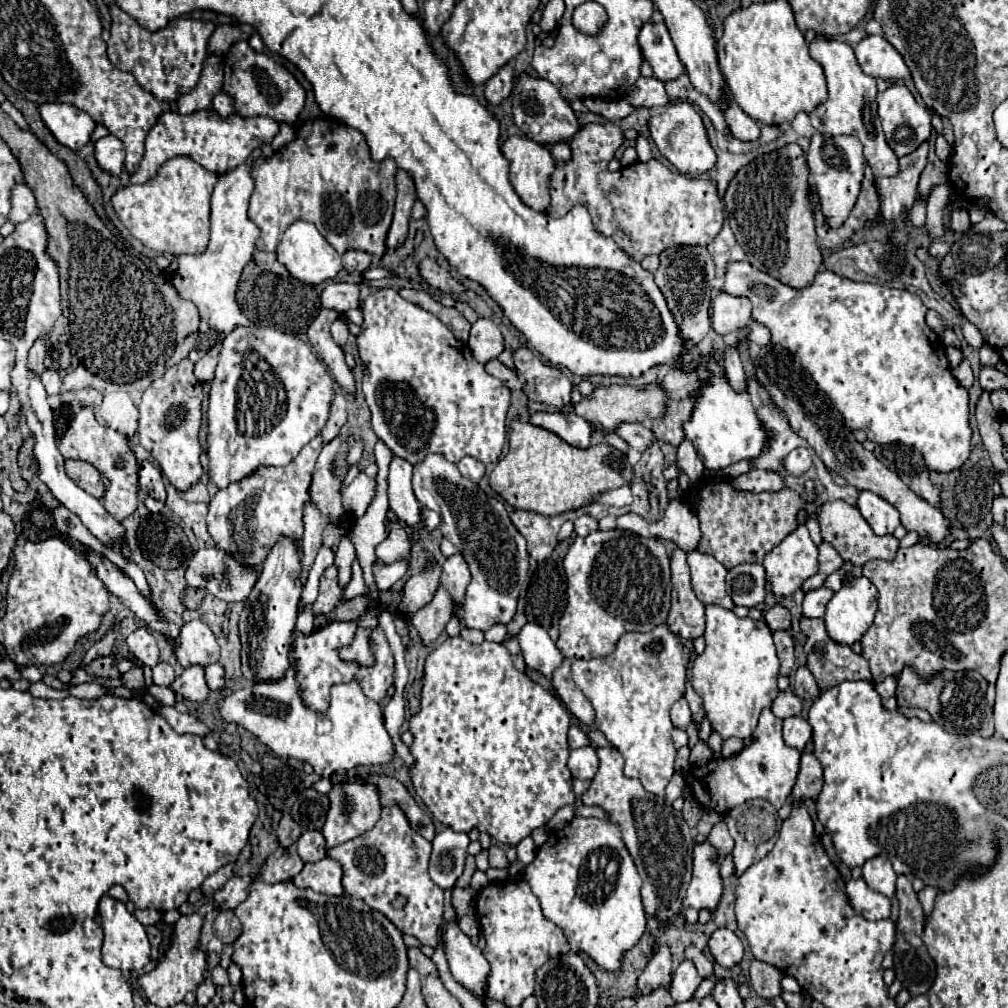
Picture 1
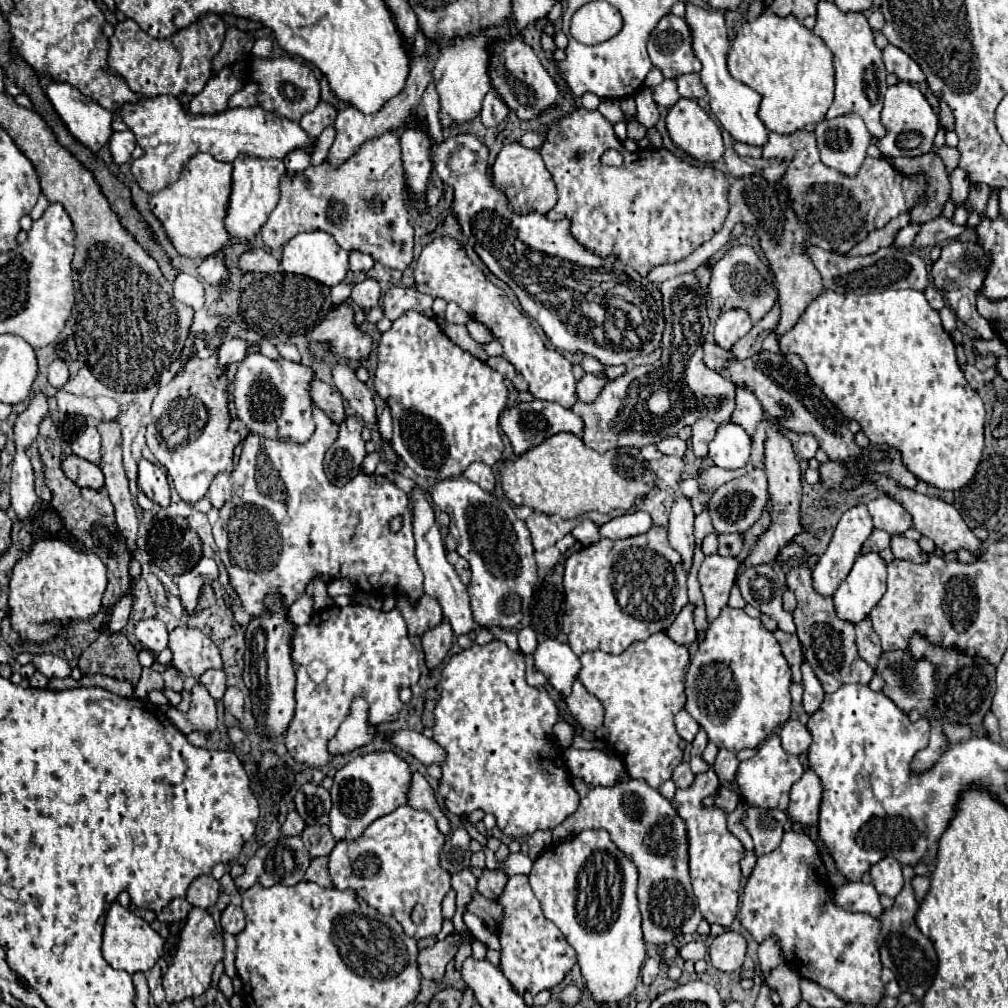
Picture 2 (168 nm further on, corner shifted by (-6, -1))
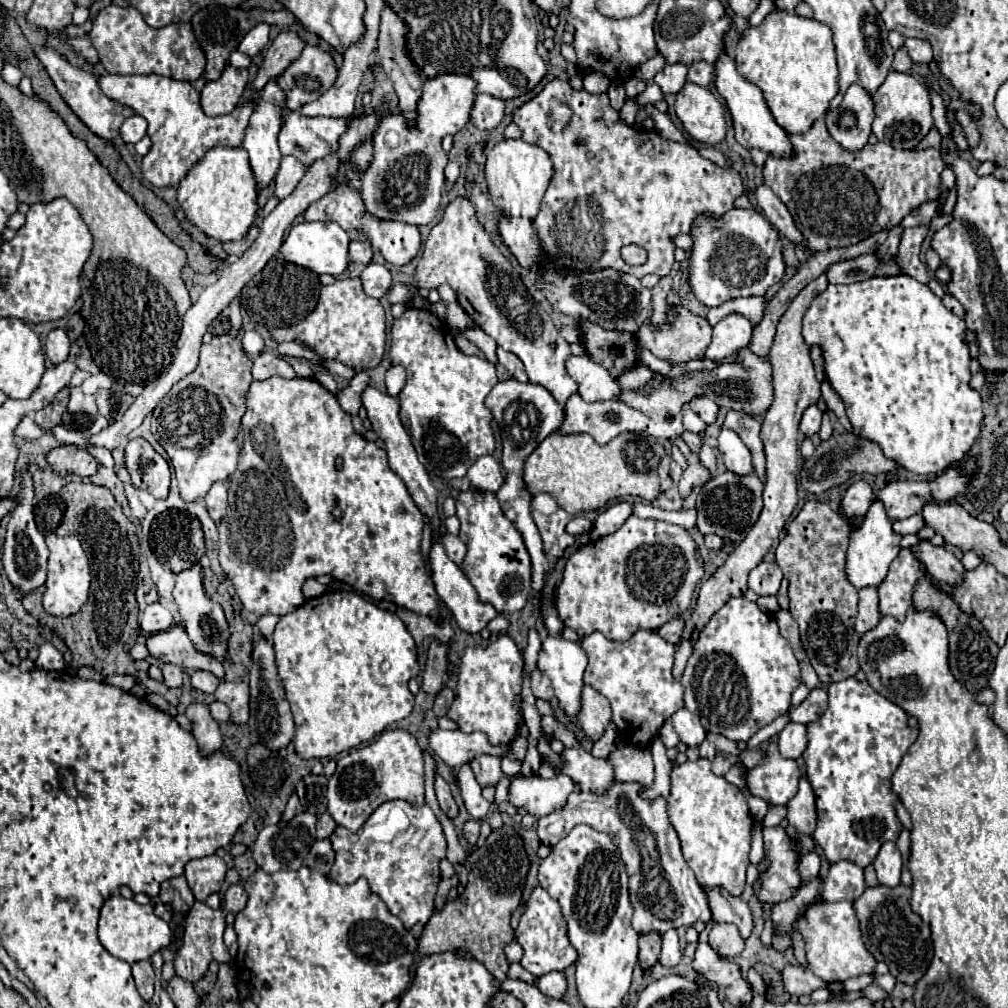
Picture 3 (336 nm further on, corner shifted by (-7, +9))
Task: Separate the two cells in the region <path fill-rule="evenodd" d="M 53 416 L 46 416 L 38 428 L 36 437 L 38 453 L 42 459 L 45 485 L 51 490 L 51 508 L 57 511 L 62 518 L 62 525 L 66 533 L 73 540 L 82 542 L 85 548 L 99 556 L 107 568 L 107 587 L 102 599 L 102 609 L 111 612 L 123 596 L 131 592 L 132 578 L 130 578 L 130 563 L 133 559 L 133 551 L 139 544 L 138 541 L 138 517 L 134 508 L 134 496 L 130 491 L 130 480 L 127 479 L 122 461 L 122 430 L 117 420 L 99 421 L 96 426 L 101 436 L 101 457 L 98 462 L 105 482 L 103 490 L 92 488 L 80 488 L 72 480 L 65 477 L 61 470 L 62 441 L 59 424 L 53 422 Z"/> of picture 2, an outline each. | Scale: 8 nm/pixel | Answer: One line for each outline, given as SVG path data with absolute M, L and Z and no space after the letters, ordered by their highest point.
M46 416L38 428L36 437L38 453L42 459L45 485L51 490L51 508L57 511L62 518L62 525L66 533L71 535L73 540L82 542L85 548L99 556L107 568L107 587L102 599L102 609L111 612L123 596L131 592L132 578L130 578L130 563L133 559L133 552L129 551L127 539L122 534L117 521L115 521L115 511L113 503L104 490L92 490L92 488L80 488L72 480L65 477L61 470L62 441L59 424L53 422L53 416Z
M101 419L96 426L100 432L101 436L101 457L98 462L99 468L101 468L101 472L103 472L103 476L105 476L105 482L103 490L108 494L111 499L111 503L113 503L114 511L115 511L115 521L119 525L119 528L122 534L127 539L127 543L129 545L129 551L134 551L138 541L138 517L136 514L136 509L134 508L134 496L130 491L130 480L127 479L127 475L125 473L125 469L123 467L122 461L122 430L120 427L120 422L117 420L103 420Z

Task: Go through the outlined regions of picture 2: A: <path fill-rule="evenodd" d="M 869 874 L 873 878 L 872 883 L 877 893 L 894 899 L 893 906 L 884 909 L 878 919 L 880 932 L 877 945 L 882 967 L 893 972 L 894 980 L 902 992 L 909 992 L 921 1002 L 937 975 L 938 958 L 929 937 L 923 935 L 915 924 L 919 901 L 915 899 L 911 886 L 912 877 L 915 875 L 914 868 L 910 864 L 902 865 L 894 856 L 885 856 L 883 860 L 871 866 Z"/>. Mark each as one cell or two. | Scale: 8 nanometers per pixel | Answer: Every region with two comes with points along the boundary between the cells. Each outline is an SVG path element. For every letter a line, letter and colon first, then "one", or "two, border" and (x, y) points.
A: two, border (902, 865), (900, 868), (903, 884), (894, 898)

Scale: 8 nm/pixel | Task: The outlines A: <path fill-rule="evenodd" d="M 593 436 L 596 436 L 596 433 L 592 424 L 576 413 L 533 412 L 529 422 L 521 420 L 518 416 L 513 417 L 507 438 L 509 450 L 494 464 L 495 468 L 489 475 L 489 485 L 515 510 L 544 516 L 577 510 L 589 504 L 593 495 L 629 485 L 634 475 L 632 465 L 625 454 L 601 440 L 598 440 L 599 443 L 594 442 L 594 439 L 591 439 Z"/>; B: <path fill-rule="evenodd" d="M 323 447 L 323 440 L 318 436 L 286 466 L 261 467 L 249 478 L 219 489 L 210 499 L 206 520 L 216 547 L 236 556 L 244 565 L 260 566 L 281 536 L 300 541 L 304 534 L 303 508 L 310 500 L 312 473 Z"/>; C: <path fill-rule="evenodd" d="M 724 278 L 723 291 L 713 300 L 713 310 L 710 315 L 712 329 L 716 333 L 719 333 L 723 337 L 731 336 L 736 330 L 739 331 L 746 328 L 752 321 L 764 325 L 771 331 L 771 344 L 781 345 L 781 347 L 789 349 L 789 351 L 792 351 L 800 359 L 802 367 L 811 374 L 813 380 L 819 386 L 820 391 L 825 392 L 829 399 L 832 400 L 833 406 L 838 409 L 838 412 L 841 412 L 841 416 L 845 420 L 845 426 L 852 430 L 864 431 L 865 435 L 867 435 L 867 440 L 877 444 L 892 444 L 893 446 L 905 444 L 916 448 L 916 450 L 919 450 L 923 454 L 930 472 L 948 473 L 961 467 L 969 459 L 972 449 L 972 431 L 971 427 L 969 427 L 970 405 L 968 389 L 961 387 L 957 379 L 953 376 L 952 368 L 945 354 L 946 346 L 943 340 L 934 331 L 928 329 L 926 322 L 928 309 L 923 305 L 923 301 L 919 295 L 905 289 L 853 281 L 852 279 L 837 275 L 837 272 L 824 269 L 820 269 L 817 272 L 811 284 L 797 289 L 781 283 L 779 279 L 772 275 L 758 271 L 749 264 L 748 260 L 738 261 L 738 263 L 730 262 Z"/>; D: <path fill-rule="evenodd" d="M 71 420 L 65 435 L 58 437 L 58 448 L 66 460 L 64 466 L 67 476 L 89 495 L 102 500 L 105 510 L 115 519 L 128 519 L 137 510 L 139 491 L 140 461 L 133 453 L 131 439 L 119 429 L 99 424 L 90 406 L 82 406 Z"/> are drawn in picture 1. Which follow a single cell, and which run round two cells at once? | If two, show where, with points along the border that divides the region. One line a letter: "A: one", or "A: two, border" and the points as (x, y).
A: two, border (529, 422), (551, 430), (566, 442), (578, 448), (585, 448), (594, 442)
B: one
C: two, border (723, 291), (725, 290), (738, 296), (746, 296), (751, 303), (751, 318), (753, 320)
D: two, border (66, 460), (68, 458), (84, 460), (98, 472), (105, 484), (102, 499)

